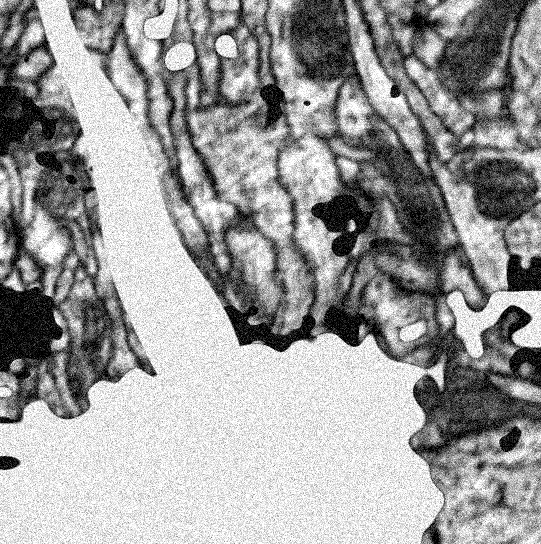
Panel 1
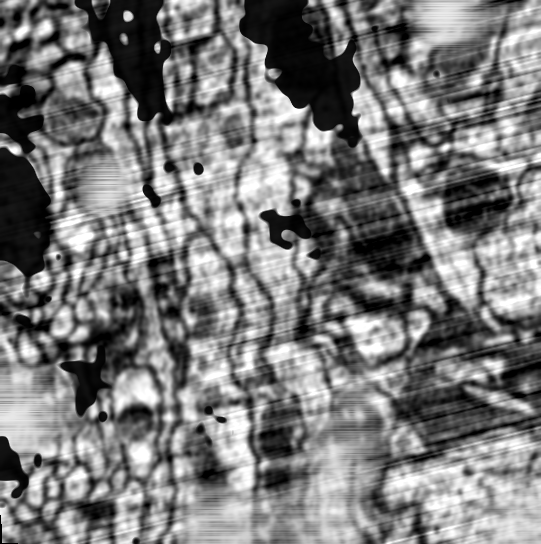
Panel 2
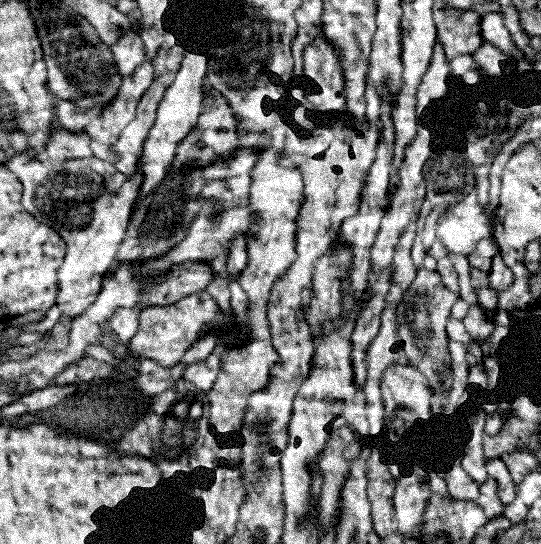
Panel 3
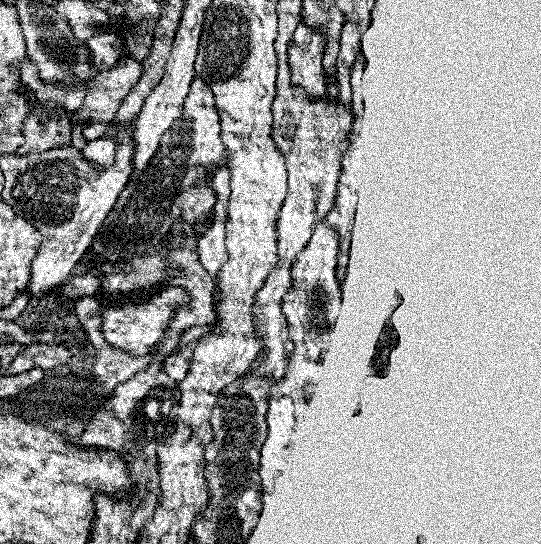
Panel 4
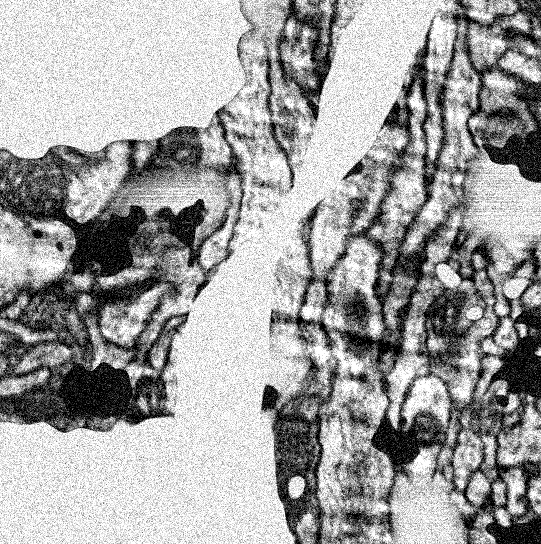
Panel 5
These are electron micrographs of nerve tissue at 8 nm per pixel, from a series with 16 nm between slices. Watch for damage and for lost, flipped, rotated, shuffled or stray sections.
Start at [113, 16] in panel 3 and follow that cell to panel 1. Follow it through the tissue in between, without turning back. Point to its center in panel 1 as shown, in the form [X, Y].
[446, 18]

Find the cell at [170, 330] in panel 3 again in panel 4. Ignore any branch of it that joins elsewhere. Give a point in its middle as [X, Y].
[134, 325]

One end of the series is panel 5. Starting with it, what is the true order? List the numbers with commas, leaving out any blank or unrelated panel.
5, 4, 2, 1, 3

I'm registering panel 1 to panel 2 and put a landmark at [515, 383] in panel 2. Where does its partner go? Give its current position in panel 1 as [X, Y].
[540, 373]

